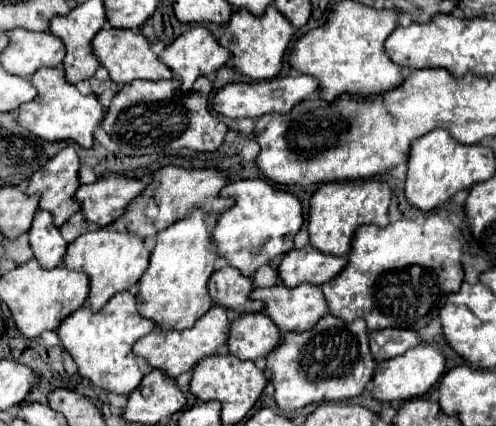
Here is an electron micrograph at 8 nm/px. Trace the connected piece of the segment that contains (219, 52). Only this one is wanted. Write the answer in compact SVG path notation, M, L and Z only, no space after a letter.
M205 27L189 29L179 35L159 55L175 77L181 79L181 93L187 93L197 77L213 75L229 61L231 53L221 47Z

